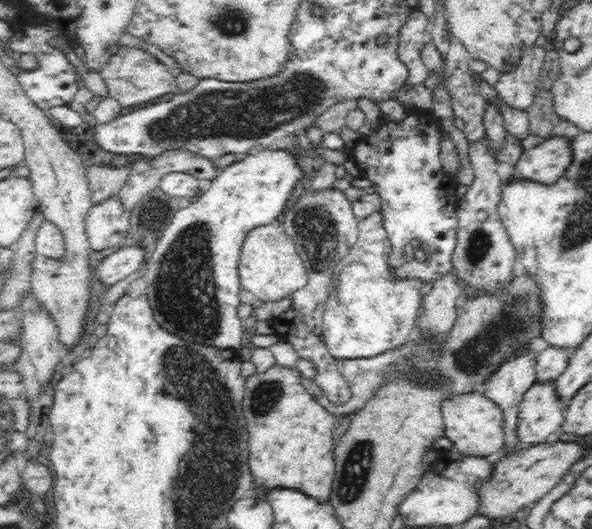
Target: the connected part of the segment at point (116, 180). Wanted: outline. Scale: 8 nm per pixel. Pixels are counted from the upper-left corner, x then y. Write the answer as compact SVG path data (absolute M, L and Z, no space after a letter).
M92 165L87 167L87 178L91 189L92 205L96 206L117 195L126 183L131 166L114 167L110 165Z

